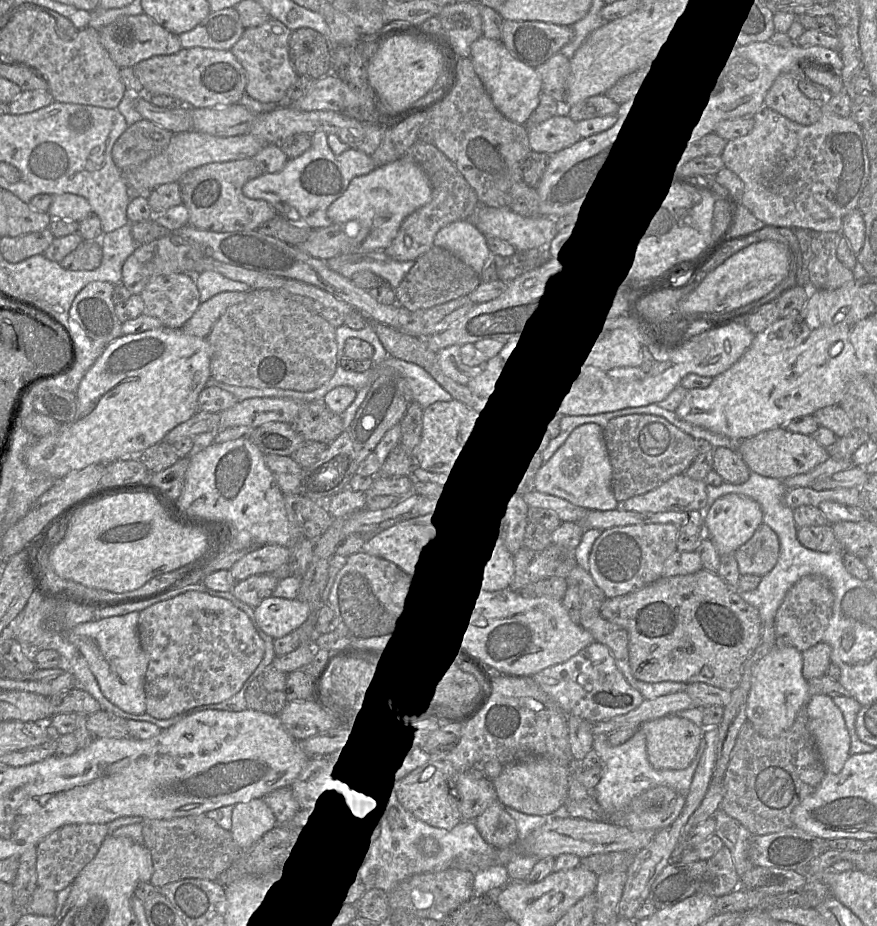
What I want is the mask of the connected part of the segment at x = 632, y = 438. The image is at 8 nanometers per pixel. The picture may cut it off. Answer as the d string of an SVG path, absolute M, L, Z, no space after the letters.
M650 414L612 418L603 428L611 467L611 489L617 502L652 491L675 475L685 473L699 454L695 438L666 419Z

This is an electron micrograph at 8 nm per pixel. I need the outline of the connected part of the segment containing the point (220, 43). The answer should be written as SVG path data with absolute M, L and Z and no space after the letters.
M235 8L211 11L193 29L179 35L182 48L202 47L231 50L241 37L244 26Z

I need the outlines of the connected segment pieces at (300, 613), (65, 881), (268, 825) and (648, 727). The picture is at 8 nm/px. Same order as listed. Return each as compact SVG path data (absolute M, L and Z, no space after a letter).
M271 596L254 608L254 616L260 629L277 639L297 630L306 621L309 611L308 603L301 599Z
M69 824L50 833L36 846L37 885L55 893L68 888L97 854L107 829L107 824Z
M262 798L233 806L230 833L241 851L251 847L263 834L277 825L277 821Z
M668 715L641 725L646 735L647 756L656 770L681 770L695 759L703 738L703 728L678 715Z

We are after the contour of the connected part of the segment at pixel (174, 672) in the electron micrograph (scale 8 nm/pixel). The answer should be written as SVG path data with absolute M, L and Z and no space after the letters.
M188 591L139 613L138 635L148 656L145 713L168 719L188 709L237 694L262 661L264 642L248 616L231 601Z

